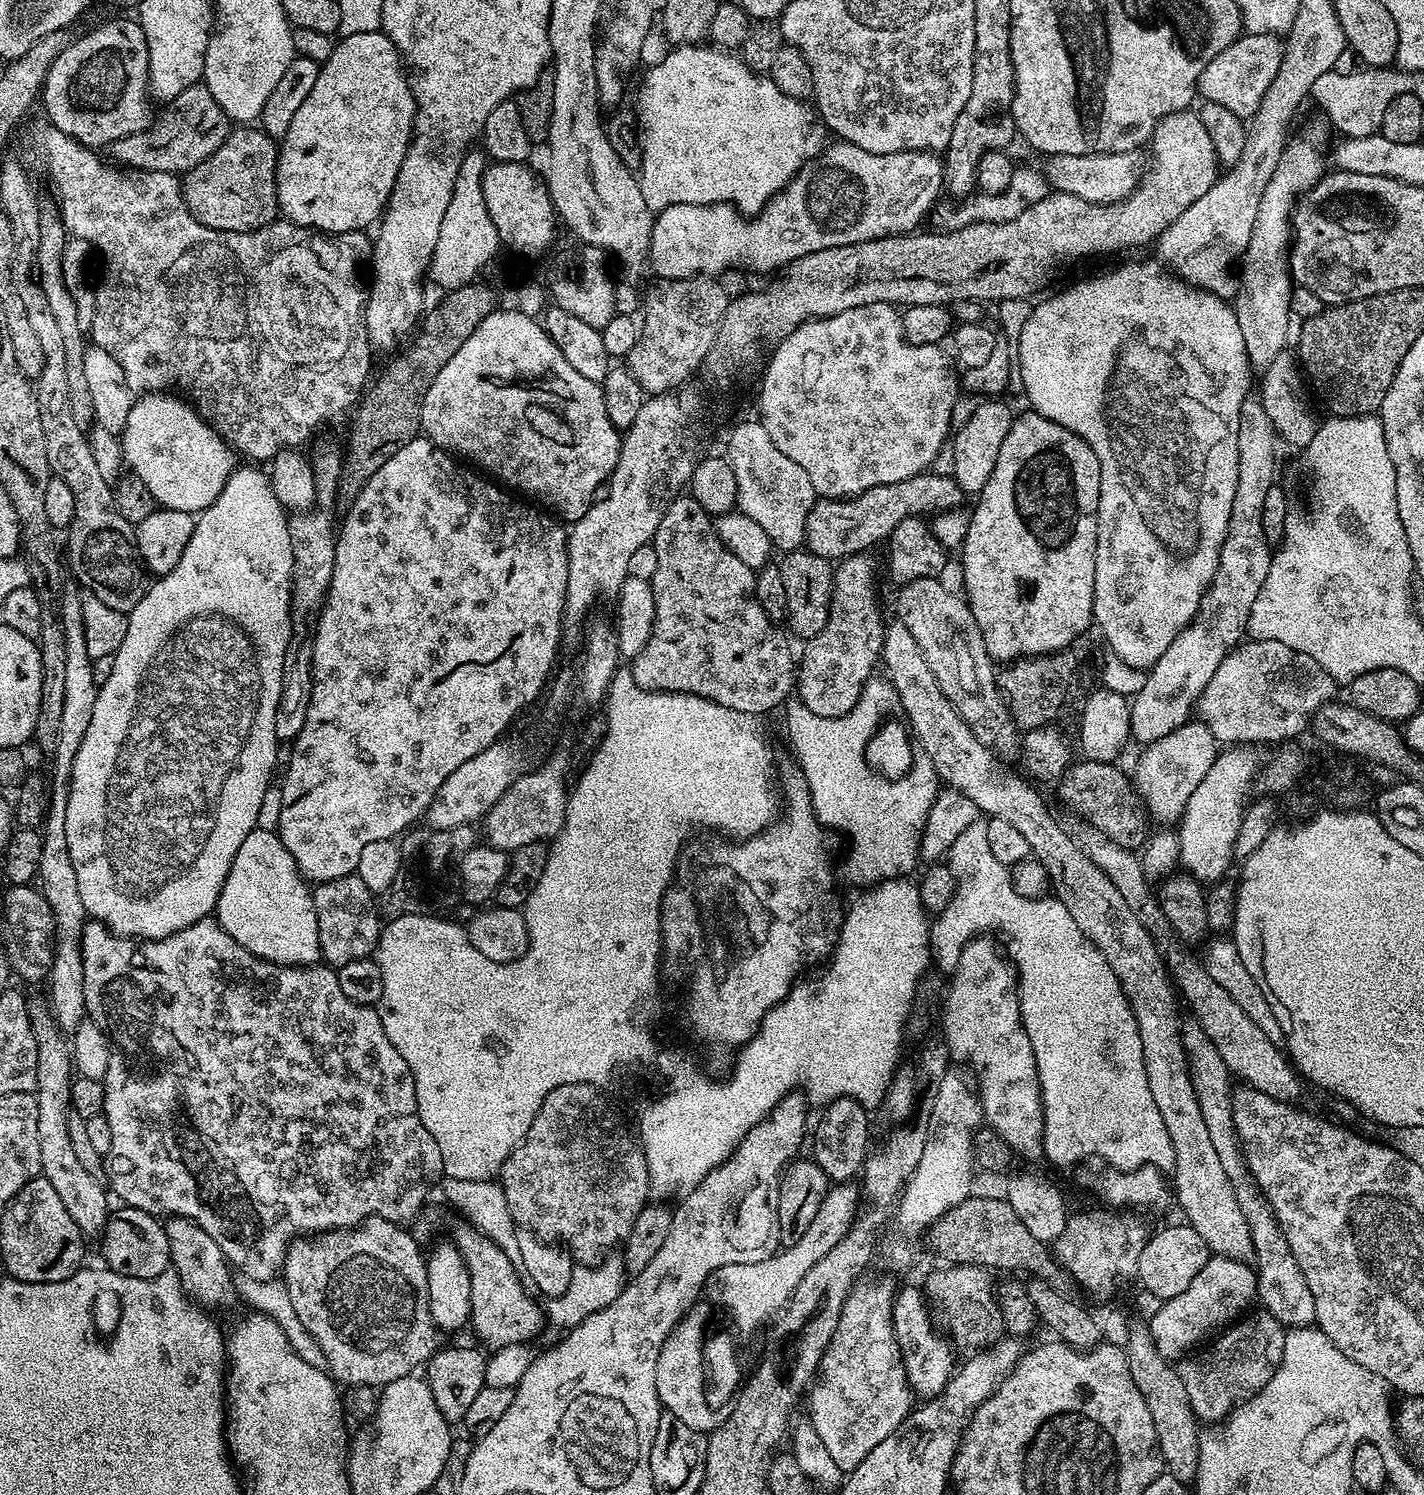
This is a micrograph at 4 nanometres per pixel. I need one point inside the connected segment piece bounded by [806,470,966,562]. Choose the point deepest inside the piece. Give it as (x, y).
(836, 528)

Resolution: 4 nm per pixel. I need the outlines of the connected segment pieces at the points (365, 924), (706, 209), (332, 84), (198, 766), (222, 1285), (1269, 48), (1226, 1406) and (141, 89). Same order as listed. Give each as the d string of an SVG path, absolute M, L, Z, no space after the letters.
M355 873L317 885L312 892L321 957L333 969L358 960L367 959L376 949L382 922L374 904L375 895Z
M832 143L807 160L789 184L777 196L770 197L761 212L747 216L730 204L668 204L655 213L648 247L650 268L657 272L655 275L662 280L699 275L716 278L728 267L772 272L775 268L783 269L799 256L818 250L850 246L883 236L912 234L923 225L920 223L924 215L933 211L945 191L944 160L939 155L931 152L870 154L870 150L862 150L862 146Z
M381 30L343 37L333 47L330 58L320 64L314 90L310 90L306 102L298 106L290 121L290 130L286 130L279 141L276 158L279 215L299 228L325 234L371 229L387 205L402 158L406 158L415 117L416 103L406 65L388 35Z
M237 467L229 476L225 488L218 494L217 500L203 512L196 516L194 534L190 534L190 542L186 542L186 550L182 558L178 558L178 566L170 570L165 576L153 579L148 585L146 594L138 606L134 606L127 613L128 625L126 638L122 638L122 646L114 654L114 666L110 670L110 678L96 689L94 714L90 718L90 726L86 729L86 738L82 738L82 746L78 746L78 758L74 758L72 767L72 781L68 787L68 801L66 802L66 846L70 850L70 862L74 864L74 874L78 880L78 894L82 896L82 906L85 913L93 921L104 924L118 936L127 936L134 940L157 940L166 938L194 922L211 917L216 910L216 903L220 897L222 886L226 882L226 874L230 874L230 866L234 862L234 854L238 854L238 846L246 842L246 834L256 829L258 809L262 806L262 798L266 790L273 783L272 771L276 768L276 747L278 741L274 730L274 718L278 710L278 702L284 685L284 655L288 653L288 645L292 643L292 571L294 570L294 550L290 546L289 513L278 502L272 489L272 481L267 471L259 472L259 467Z
M181 1216L167 1217L163 1221L163 1225L166 1230L166 1238L170 1242L171 1267L174 1269L174 1275L179 1278L180 1285L184 1287L185 1293L197 1305L203 1306L205 1309L226 1307L232 1300L234 1272L222 1254L218 1242L214 1242L214 1238L210 1238L210 1234L206 1234L206 1230L202 1230L202 1226Z
M1241 34L1222 54L1210 58L1206 62L1206 70L1202 70L1198 92L1207 102L1218 102L1218 106L1226 106L1233 114L1241 118L1251 118L1258 110L1266 90L1270 90L1270 82L1278 74L1278 66L1284 57L1284 44L1280 36L1270 34Z
M1257 1311L1225 1327L1209 1348L1201 1347L1179 1361L1178 1371L1182 1386L1186 1386L1190 1406L1201 1421L1223 1421L1237 1404L1258 1394L1258 1390L1262 1390L1262 1386L1266 1386L1266 1382L1274 1378L1276 1367L1282 1362L1286 1328L1269 1312Z
M139 19L108 20L88 32L78 40L73 39L50 66L44 79L42 104L48 111L47 119L62 134L77 140L87 148L100 150L100 147L111 146L116 141L126 138L135 132L146 132L154 120L152 108L148 105L150 89L148 87L148 51L146 34L142 34Z

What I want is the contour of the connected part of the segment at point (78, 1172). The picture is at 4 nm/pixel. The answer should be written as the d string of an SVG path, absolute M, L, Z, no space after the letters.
M29 1003L28 1013L30 1026L34 1030L34 1042L38 1042L38 1082L34 1103L38 1110L38 1151L42 1158L40 1175L46 1178L46 1182L50 1182L50 1186L54 1186L58 1198L62 1198L62 1206L66 1206L70 1218L74 1218L81 1234L85 1238L99 1237L108 1225L110 1196L105 1187L96 1181L93 1169L78 1162L74 1145L70 1142L68 1113L73 1111L71 1086L74 1079L72 1049L57 1027L56 1019L53 1018L47 1003Z

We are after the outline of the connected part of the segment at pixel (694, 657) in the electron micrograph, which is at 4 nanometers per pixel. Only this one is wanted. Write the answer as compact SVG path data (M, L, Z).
M683 494L677 498L676 501L673 502L672 505L667 509L666 507L663 509L662 515L660 517L660 521L658 522L658 526L656 527L656 533L652 536L652 549L658 554L658 570L654 570L654 574L652 575L652 589L654 590L654 630L650 634L650 642L646 642L646 646L642 646L642 654L638 654L635 660L631 661L630 671L632 677L635 678L637 684L640 685L641 688L648 688L652 692L685 692L686 694L690 694L691 696L701 696L702 698L706 698L707 700L713 700L714 702L718 702L722 706L730 707L730 709L734 711L744 711L751 712L755 714L765 714L764 712L772 712L776 707L783 705L785 701L789 699L793 695L794 685L797 683L798 676L798 664L794 659L794 652L792 656L792 648L788 645L789 637L779 632L777 625L767 616L766 612L763 610L762 606L756 600L755 596L755 582L757 573L750 566L746 566L746 562L742 562L742 558L737 558L734 554L730 554L730 550L725 546L722 542L722 538L718 538L718 534L716 533L716 525L714 523L713 517L708 514L706 510L702 508L698 504L698 502L689 494Z

